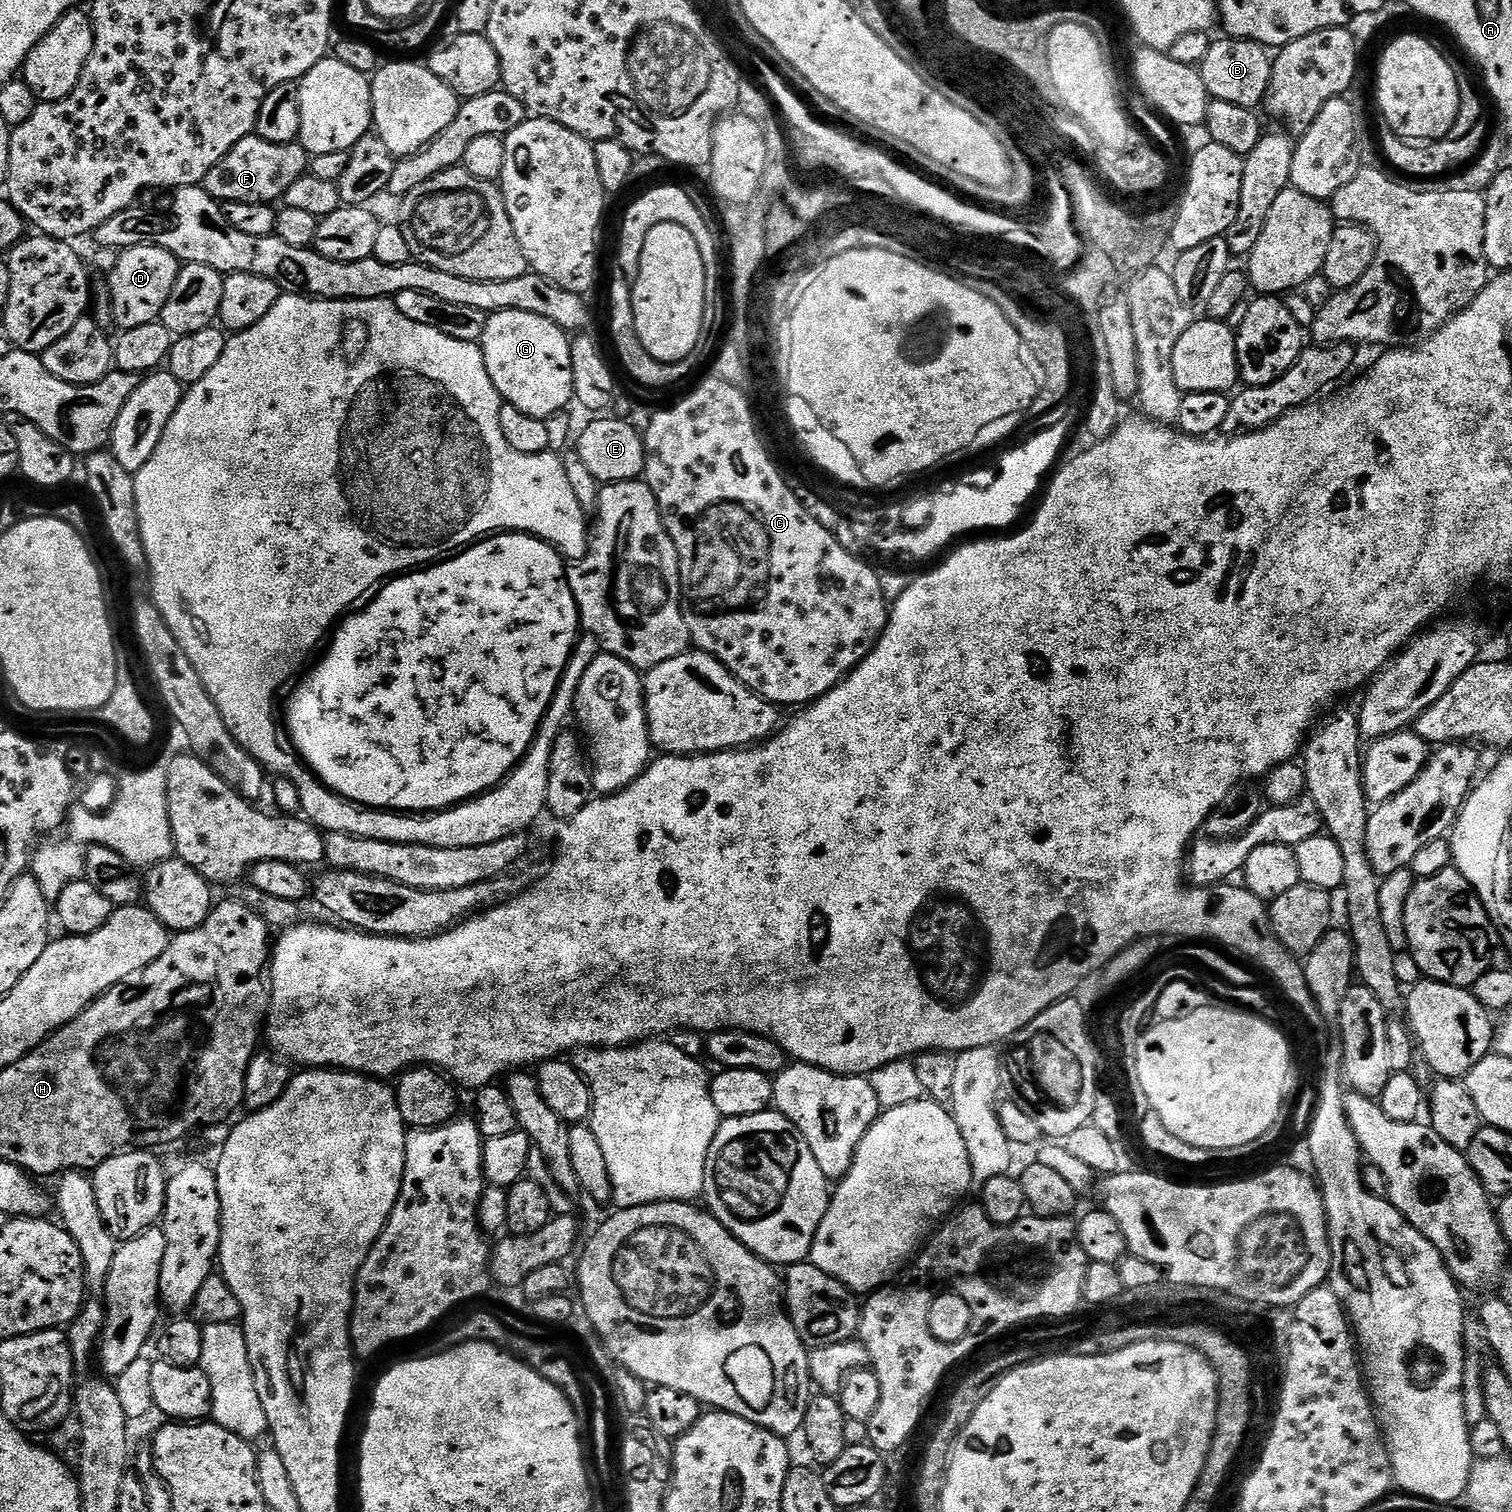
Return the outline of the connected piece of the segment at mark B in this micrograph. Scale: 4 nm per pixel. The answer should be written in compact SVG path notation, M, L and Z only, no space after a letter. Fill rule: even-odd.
M1213 39L1206 58L1202 58L1198 66L1202 82L1206 82L1209 97L1212 100L1230 102L1234 106L1259 109L1268 97L1268 87L1272 81L1273 53L1253 40L1223 39Z

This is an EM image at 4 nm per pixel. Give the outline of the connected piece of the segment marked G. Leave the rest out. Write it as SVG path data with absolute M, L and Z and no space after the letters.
M502 310L491 313L486 322L486 330L478 343L484 355L486 370L490 374L490 382L494 382L503 403L518 406L522 414L530 414L530 418L539 420L547 420L549 416L559 416L567 409L564 407L568 403L570 405L573 403L574 374L570 362L572 340L569 333L554 322L550 322L550 318L542 318L526 310Z

